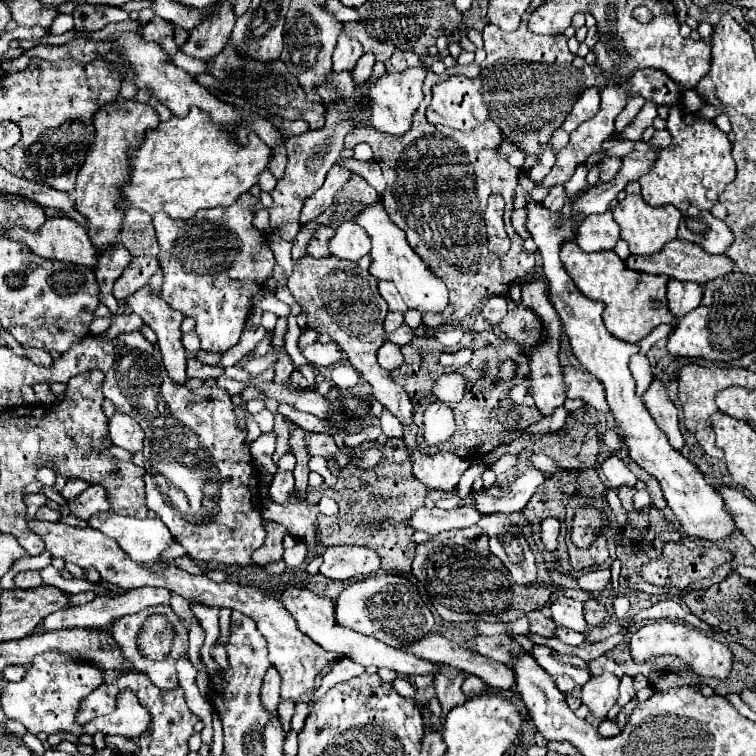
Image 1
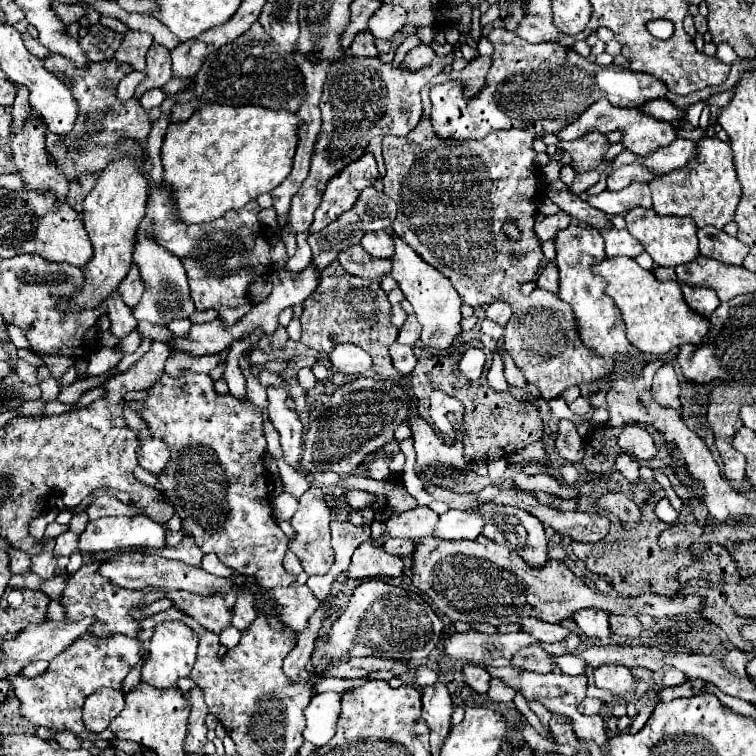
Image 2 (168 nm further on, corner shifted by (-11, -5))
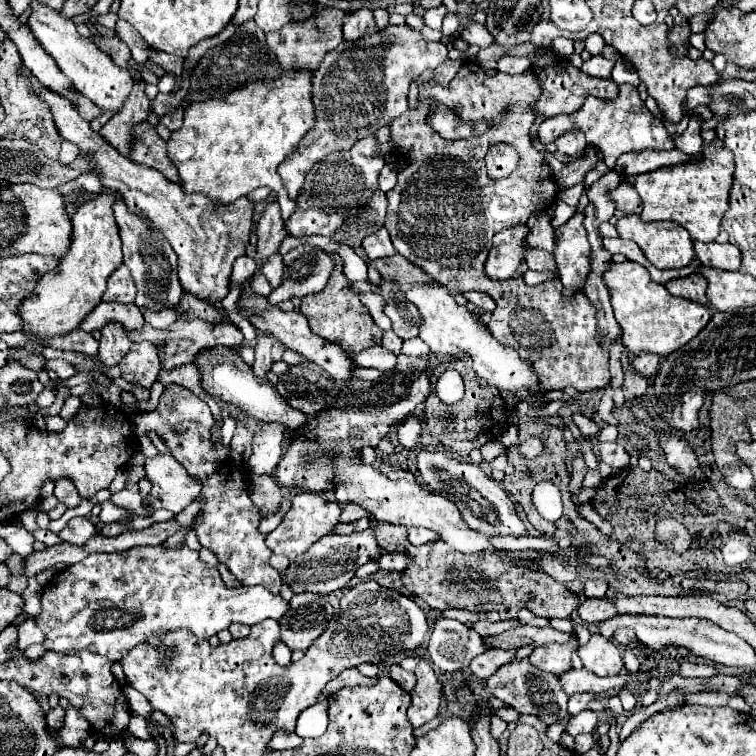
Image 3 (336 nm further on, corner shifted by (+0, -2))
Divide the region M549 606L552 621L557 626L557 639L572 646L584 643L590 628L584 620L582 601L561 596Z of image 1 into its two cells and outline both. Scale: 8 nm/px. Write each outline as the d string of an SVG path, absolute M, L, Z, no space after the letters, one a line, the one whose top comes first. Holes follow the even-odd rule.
M561 596L549 603L551 618L556 626L567 627L579 633L587 633L589 625L586 624L583 616L584 604L576 599L569 599Z
M557 626L556 633L557 639L566 645L580 645L581 643L584 643L586 639L585 633L579 633L563 626Z

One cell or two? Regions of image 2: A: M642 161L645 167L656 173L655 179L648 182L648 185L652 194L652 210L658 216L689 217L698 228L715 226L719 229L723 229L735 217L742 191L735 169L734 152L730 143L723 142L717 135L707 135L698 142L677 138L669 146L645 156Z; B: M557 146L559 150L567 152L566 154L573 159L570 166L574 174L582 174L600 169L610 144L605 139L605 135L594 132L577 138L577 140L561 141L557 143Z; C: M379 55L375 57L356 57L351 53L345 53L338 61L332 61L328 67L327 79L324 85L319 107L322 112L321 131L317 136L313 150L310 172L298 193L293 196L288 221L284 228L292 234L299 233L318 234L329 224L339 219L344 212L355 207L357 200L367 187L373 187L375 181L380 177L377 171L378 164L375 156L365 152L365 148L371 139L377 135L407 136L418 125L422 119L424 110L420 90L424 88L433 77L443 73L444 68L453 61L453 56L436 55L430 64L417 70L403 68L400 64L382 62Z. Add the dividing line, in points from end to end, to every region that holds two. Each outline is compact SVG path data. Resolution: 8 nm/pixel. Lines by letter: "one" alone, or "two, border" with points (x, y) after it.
A: two, border (696, 142), (697, 154), (693, 158), (682, 167), (672, 169), (656, 177)
B: one
C: two, border (365, 152), (341, 168), (325, 184), (321, 199), (312, 212), (312, 221), (308, 231)

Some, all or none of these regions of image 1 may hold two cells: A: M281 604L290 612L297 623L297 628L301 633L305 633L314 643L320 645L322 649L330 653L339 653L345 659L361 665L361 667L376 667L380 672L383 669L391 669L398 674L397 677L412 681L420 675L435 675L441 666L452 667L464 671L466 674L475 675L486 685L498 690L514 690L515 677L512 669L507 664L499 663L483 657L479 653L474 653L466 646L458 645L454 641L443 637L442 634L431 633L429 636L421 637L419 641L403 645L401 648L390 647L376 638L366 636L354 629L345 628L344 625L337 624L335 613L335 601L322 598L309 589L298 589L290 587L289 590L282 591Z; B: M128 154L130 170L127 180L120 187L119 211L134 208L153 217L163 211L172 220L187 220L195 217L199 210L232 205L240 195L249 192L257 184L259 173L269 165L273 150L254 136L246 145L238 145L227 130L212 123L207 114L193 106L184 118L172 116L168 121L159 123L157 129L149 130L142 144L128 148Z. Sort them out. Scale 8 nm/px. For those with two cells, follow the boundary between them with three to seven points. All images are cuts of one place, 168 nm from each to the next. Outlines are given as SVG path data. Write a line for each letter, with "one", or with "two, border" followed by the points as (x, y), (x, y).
A: two, border (401, 647), (419, 658), (432, 660), (440, 666)
B: one

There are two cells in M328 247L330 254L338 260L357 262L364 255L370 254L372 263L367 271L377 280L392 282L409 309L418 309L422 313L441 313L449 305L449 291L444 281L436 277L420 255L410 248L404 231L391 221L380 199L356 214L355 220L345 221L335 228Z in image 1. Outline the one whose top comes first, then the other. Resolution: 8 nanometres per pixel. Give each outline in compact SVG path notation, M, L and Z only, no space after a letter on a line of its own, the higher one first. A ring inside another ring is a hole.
M380 199L375 204L367 205L363 212L356 214L354 223L362 227L370 237L369 254L372 257L372 263L370 263L370 269L367 270L370 274L377 280L392 282L409 309L418 309L422 313L429 311L430 313L441 313L447 308L449 291L444 281L436 277L422 261L420 255L410 248L404 231L391 221Z
M352 220L335 228L328 247L330 254L338 260L357 262L364 255L369 255L371 241L364 229Z

